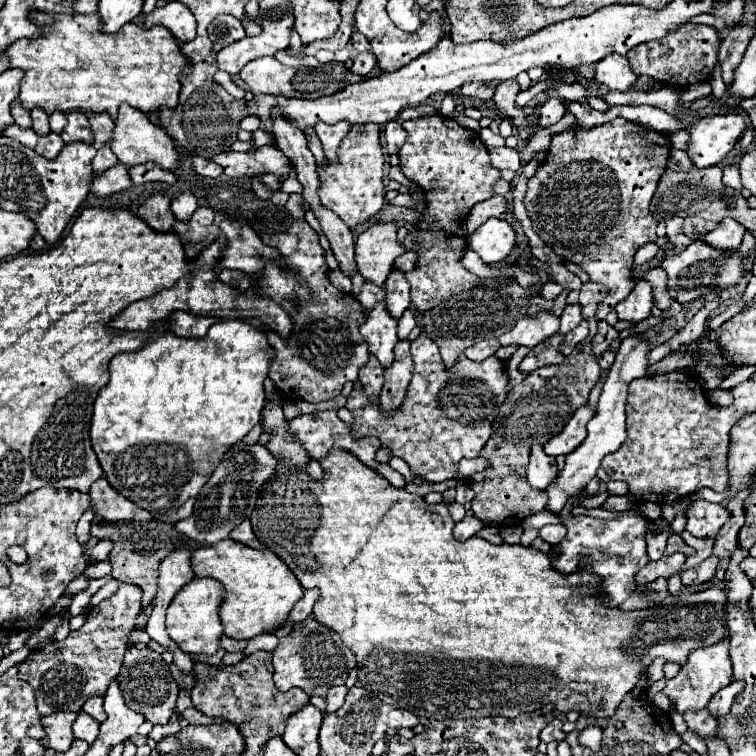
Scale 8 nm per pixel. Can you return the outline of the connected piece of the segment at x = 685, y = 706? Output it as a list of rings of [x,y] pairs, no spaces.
[[[724,638],[718,644],[692,650],[686,664],[680,668],[680,672],[666,682],[664,694],[674,700],[678,712],[700,710],[700,708],[706,708],[710,698],[722,686],[728,686],[730,680],[732,680],[732,666],[730,666],[730,658],[728,658],[728,638]]]

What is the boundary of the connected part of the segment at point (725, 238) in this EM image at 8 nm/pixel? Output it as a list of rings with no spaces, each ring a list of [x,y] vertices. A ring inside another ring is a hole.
[[[726,218],[712,232],[708,232],[704,236],[704,242],[708,246],[712,246],[712,248],[718,248],[718,250],[724,250],[724,252],[732,252],[732,250],[738,250],[744,232],[746,232],[744,226],[736,224],[736,220],[732,220],[732,218]]]

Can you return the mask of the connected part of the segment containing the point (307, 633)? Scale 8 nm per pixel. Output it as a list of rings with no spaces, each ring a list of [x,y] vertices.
[[[312,616],[300,624],[294,624],[292,632],[280,638],[276,650],[272,652],[274,682],[280,692],[288,692],[298,686],[308,696],[326,696],[326,690],[336,684],[344,684],[350,670],[356,666],[354,654],[342,644],[340,634],[328,630],[328,626],[316,622]]]

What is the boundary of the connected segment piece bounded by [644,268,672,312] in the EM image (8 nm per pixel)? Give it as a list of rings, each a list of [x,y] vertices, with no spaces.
[[[654,268],[644,274],[644,280],[650,282],[652,294],[654,294],[654,304],[666,312],[672,306],[672,298],[668,298],[668,288],[666,288],[666,274],[662,268]]]

